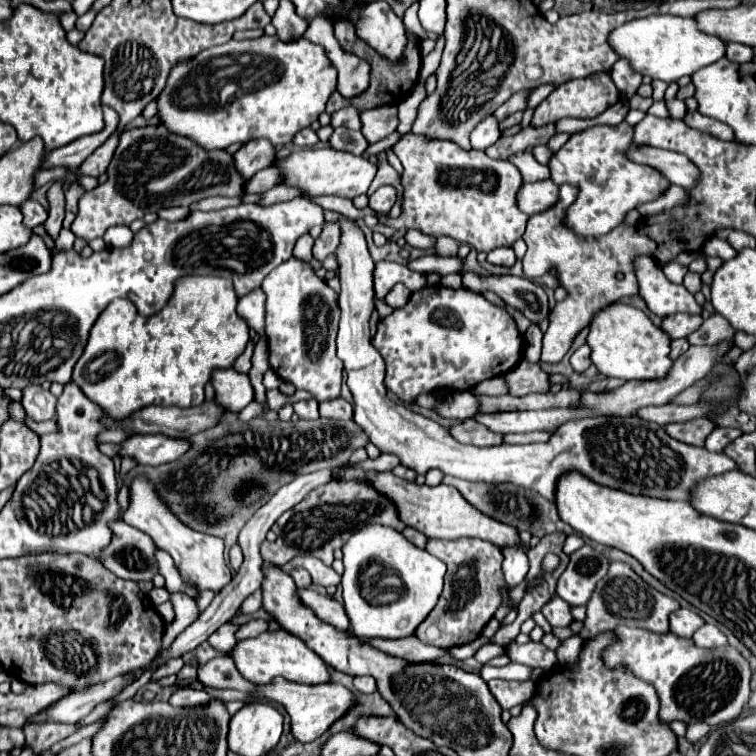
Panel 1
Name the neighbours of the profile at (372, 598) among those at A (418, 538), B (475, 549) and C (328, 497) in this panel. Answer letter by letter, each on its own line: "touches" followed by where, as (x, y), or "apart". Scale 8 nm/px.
A: touches (411, 541)
B: touches (442, 585)
C: touches (370, 524)

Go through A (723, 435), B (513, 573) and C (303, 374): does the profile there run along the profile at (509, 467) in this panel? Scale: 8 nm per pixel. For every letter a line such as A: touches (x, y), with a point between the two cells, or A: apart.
A: touches (712, 451)
B: apart
C: touches (337, 332)

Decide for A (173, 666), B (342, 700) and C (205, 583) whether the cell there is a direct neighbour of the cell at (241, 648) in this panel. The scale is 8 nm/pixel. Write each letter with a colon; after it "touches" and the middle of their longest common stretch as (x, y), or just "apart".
A: apart
B: touches (290, 680)
C: apart

